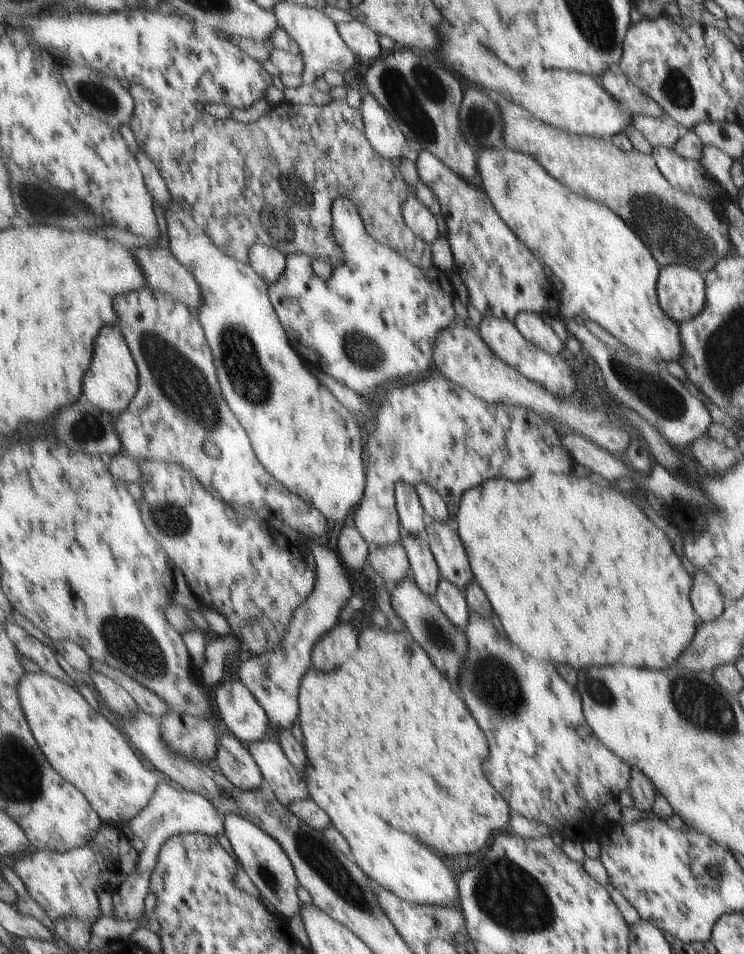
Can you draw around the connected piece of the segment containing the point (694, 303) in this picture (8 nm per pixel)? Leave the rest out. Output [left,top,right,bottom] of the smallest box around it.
[656,265,703,326]

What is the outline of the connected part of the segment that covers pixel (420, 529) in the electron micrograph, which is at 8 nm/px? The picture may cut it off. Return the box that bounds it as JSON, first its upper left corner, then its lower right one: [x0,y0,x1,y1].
[396,483,427,536]

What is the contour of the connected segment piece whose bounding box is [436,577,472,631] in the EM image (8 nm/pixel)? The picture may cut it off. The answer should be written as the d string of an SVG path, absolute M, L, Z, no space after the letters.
M442 577L436 592L436 601L441 605L445 614L464 631L470 625L471 609L466 597L459 586L453 581Z

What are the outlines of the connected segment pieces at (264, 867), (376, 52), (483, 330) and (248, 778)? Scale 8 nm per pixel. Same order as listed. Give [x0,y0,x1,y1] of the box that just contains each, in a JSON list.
[[224,814,303,920],[337,19,386,62],[477,316,575,398],[216,730,264,791]]

